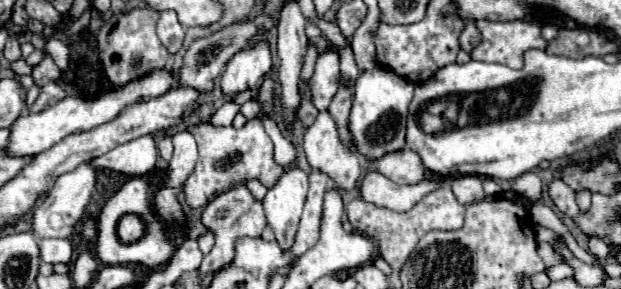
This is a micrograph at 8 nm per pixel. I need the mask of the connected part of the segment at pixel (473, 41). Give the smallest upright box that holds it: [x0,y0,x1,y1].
[460,23,480,53]

